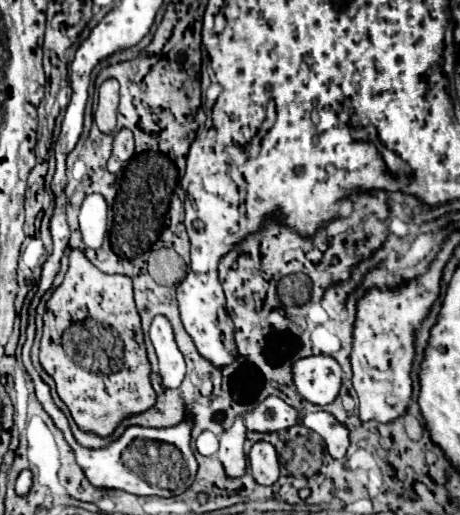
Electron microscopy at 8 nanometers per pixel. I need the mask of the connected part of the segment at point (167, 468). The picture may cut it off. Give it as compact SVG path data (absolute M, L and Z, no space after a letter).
M24 348L24 366L36 386L36 398L40 400L40 404L44 406L46 414L54 420L56 428L64 434L66 442L70 444L70 448L76 454L76 462L80 464L80 468L84 470L86 478L90 480L92 486L96 488L106 488L106 490L124 490L136 496L160 496L160 498L172 498L172 496L180 496L184 494L196 478L198 472L198 462L194 458L194 452L190 448L190 432L192 432L192 414L188 412L184 416L184 420L172 428L164 428L164 430L154 430L154 428L138 428L138 426L130 426L120 440L112 442L110 446L102 448L102 450L88 450L84 446L80 446L68 426L66 416L56 408L56 404L52 402L50 396L50 388L46 382L42 382L42 378L38 376L38 372L34 370L32 362L30 362L30 350Z

